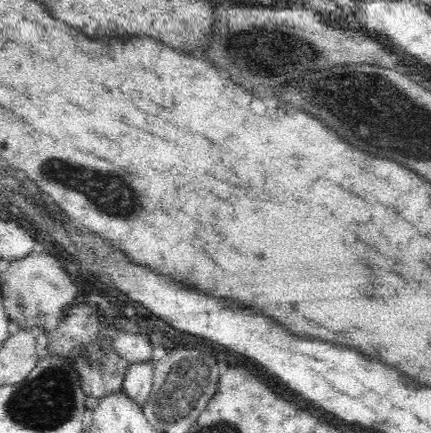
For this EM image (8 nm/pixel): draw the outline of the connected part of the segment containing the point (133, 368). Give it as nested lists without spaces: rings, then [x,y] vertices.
[[[150,360],[132,362],[124,376],[122,388],[125,395],[141,407],[144,407],[150,398],[153,385],[153,365],[154,362]]]

